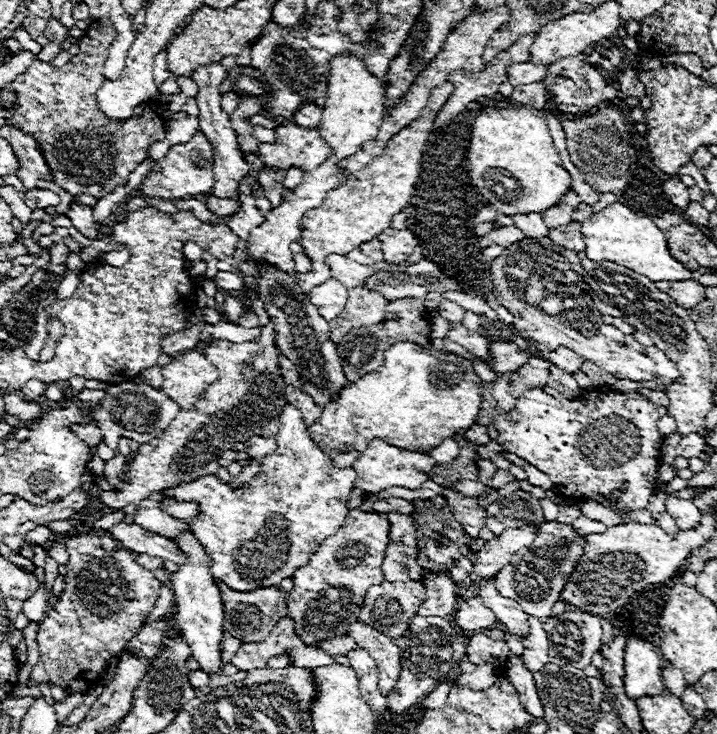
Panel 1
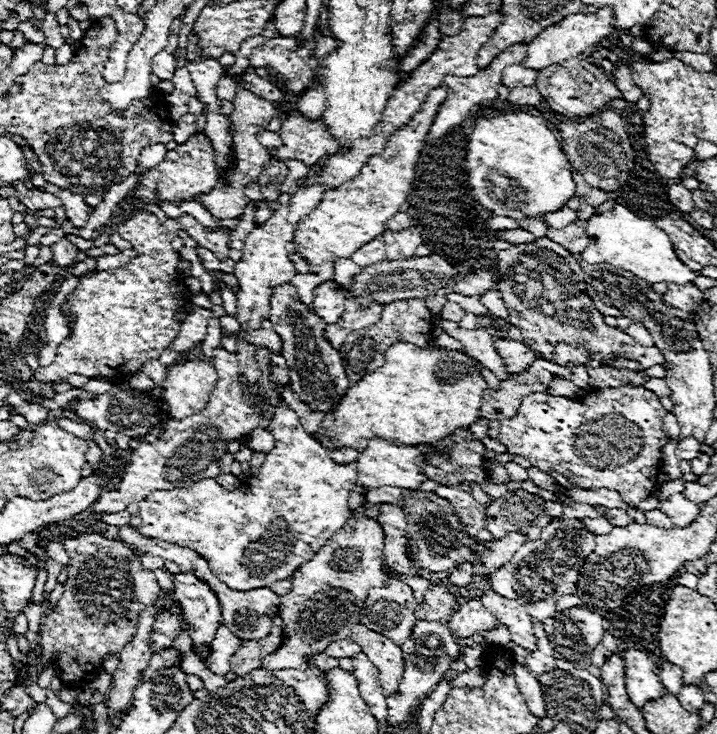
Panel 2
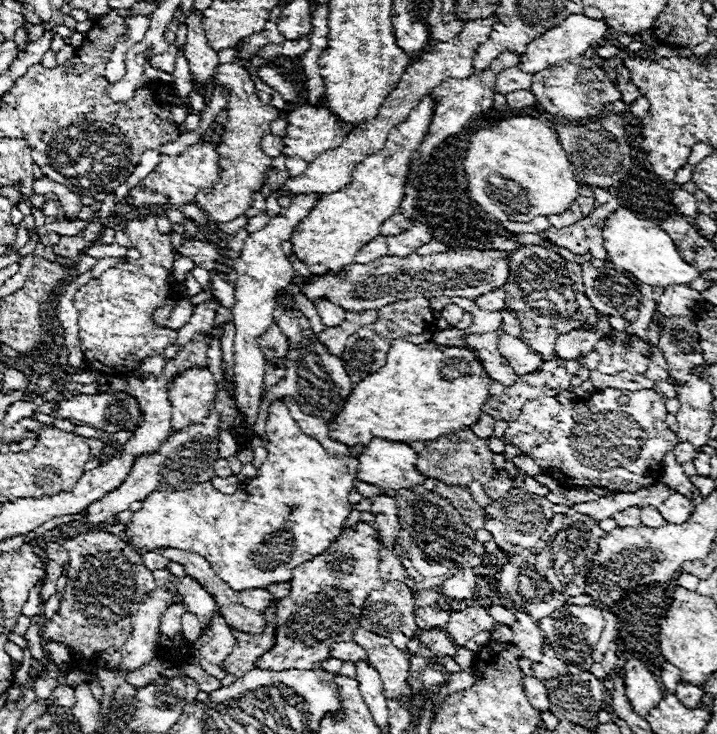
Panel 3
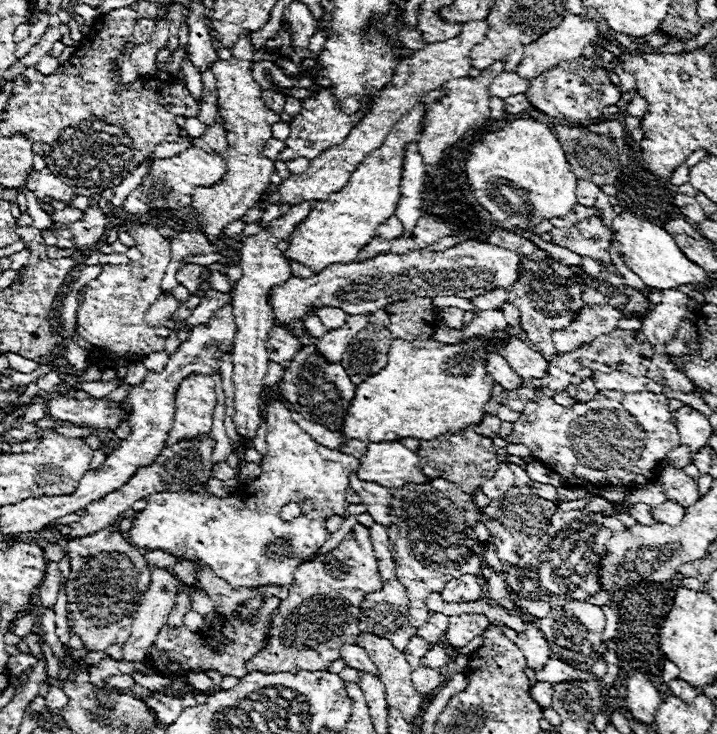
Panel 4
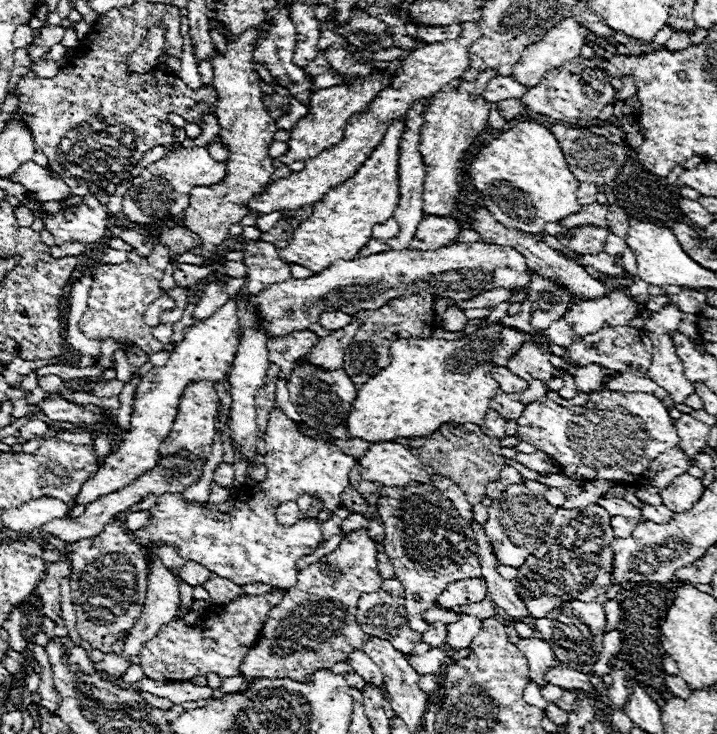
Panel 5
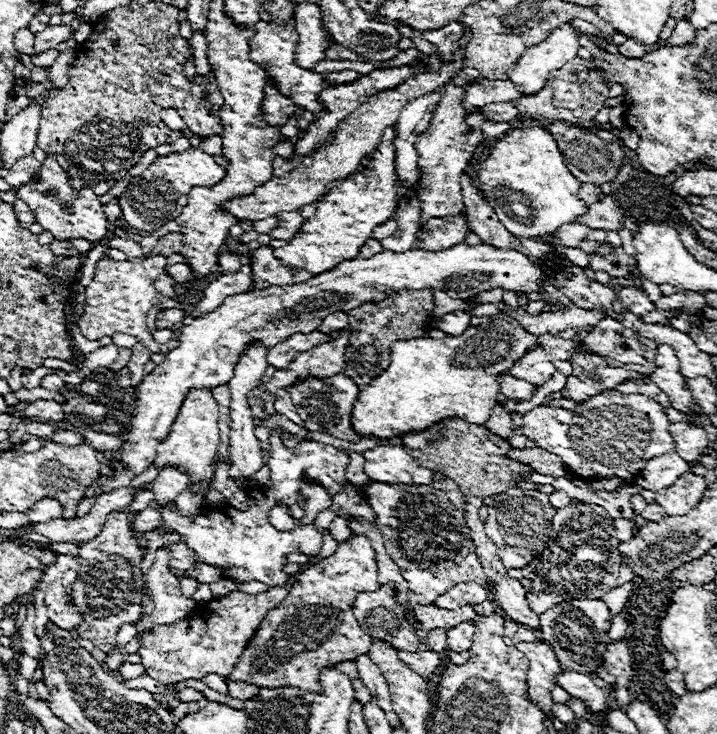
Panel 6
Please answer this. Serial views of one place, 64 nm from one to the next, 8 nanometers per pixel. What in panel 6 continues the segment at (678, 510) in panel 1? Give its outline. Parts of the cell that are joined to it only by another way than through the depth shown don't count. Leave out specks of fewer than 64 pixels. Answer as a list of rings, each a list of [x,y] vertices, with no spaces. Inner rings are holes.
[[[648,504],[648,506],[642,510],[640,516],[642,516],[644,520],[648,520],[648,522],[660,522],[660,520],[666,516],[666,512],[664,512],[664,508],[658,506],[658,504]]]

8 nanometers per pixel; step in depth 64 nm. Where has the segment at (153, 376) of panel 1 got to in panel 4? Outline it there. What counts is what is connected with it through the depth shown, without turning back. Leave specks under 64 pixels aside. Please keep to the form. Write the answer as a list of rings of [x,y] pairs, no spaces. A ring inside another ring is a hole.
[[[156,352],[156,354],[150,354],[150,356],[146,356],[144,360],[142,360],[142,364],[148,368],[148,370],[158,370],[160,372],[160,368],[164,368],[166,366],[166,362],[168,362],[168,354],[166,352]]]

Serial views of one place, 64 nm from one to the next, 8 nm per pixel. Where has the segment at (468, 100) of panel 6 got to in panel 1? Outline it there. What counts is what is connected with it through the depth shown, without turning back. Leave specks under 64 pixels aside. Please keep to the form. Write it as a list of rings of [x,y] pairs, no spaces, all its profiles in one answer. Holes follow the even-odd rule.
[[[518,62],[518,64],[512,64],[510,68],[506,68],[508,82],[512,86],[538,82],[538,80],[542,80],[546,76],[546,72],[548,72],[546,66],[542,66],[542,64],[530,64],[530,62]]]

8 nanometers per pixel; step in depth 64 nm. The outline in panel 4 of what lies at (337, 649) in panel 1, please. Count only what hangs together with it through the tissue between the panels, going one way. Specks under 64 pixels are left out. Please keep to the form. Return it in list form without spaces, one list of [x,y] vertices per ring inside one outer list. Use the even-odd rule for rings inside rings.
[[[346,644],[346,646],[342,646],[342,654],[340,654],[340,658],[342,658],[350,668],[354,668],[354,670],[358,670],[358,672],[370,672],[370,674],[378,676],[378,668],[376,668],[376,664],[368,658],[366,650],[360,648],[360,646],[354,646],[354,644]]]

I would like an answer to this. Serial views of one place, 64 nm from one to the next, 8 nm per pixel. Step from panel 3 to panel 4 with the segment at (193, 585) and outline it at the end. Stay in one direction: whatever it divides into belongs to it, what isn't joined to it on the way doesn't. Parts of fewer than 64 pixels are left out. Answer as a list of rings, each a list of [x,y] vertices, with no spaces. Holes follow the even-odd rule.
[[[192,586],[192,592],[190,592],[190,600],[192,600],[192,610],[206,616],[208,612],[214,612],[214,602],[206,596],[206,594],[196,594],[194,592],[194,586]]]

